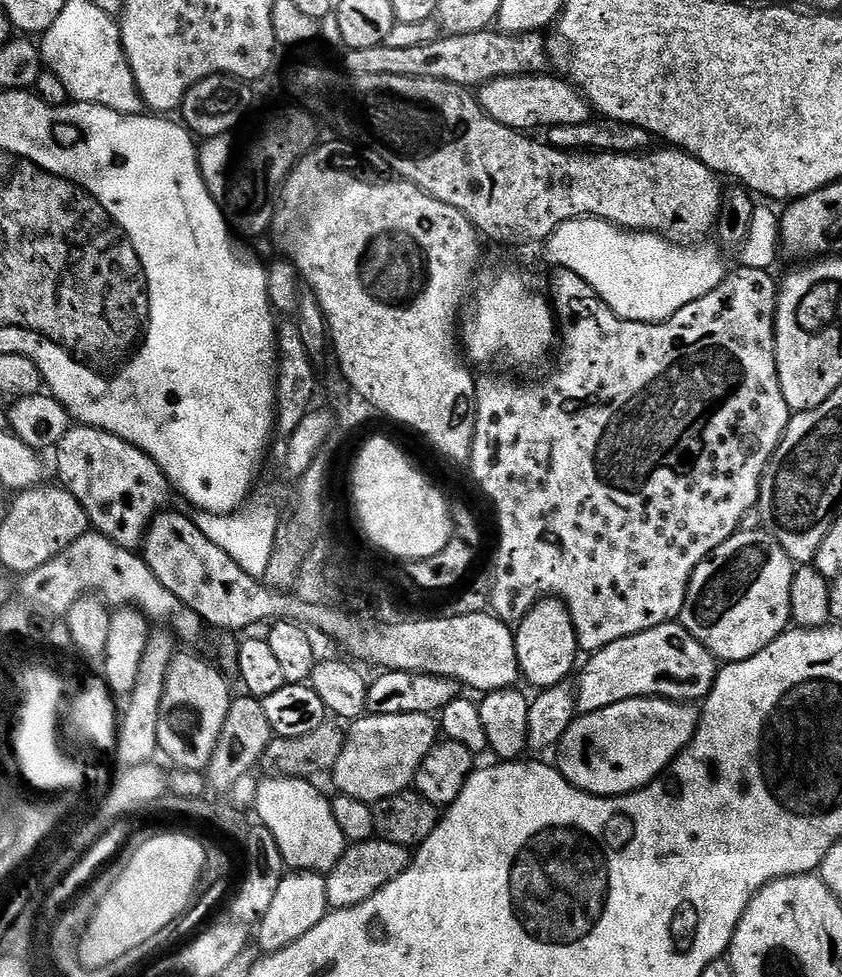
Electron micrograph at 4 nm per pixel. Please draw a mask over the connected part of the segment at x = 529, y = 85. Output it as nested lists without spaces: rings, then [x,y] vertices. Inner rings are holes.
[[[529,74],[526,76],[503,76],[494,81],[496,88],[497,122],[512,129],[523,129],[524,120],[536,124],[541,120],[544,126],[557,124],[586,124],[589,123],[589,105],[583,95],[571,83],[563,84],[549,74]]]

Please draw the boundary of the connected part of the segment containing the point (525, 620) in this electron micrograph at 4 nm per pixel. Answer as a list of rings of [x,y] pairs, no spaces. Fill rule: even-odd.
[[[540,598],[531,605],[532,608],[520,620],[520,625],[515,625],[516,649],[518,650],[518,662],[520,663],[520,675],[525,681],[536,687],[536,690],[552,688],[556,684],[563,683],[576,664],[576,652],[578,645],[576,642],[576,627],[572,621],[572,616],[568,612],[564,601],[559,598]]]

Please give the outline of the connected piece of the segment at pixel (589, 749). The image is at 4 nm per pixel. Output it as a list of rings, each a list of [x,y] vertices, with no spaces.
[[[635,696],[632,700],[606,706],[602,710],[577,715],[572,725],[561,737],[558,745],[560,773],[575,787],[592,796],[624,798],[635,788],[648,786],[655,776],[667,768],[671,760],[692,741],[696,725],[700,723],[700,712],[691,703],[674,700],[658,700],[647,696]]]

